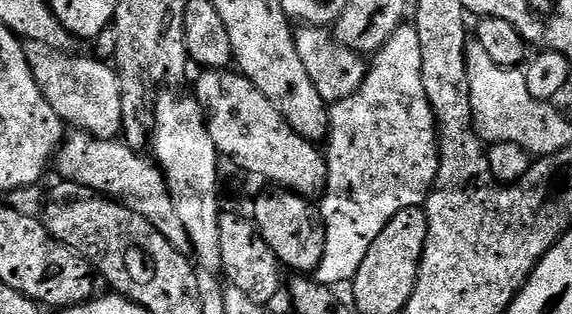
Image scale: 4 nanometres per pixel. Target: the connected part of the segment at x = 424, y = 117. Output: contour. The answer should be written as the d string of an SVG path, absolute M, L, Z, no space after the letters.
M403 23L402 27L396 30L396 34L392 34L392 38L388 38L388 42L383 48L373 53L366 69L364 82L358 87L356 94L344 98L339 104L330 108L330 130L326 146L324 155L328 166L328 182L326 183L326 191L320 200L322 222L326 225L326 249L324 250L324 258L320 258L320 266L314 269L312 276L319 284L349 285L354 279L360 262L364 262L364 254L368 254L372 242L376 242L376 238L380 238L380 230L384 230L384 226L388 226L388 222L392 222L392 218L396 218L396 214L400 214L400 210L422 208L425 205L426 197L430 195L430 188L434 185L434 179L438 173L438 126L434 122L434 111L428 102L428 94L424 94L422 51L418 41L418 31L414 29L413 23Z

